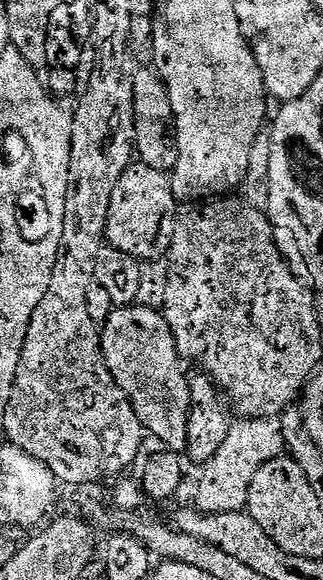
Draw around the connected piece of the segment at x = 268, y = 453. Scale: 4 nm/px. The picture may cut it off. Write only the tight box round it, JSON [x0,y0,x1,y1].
[196,416,286,512]

